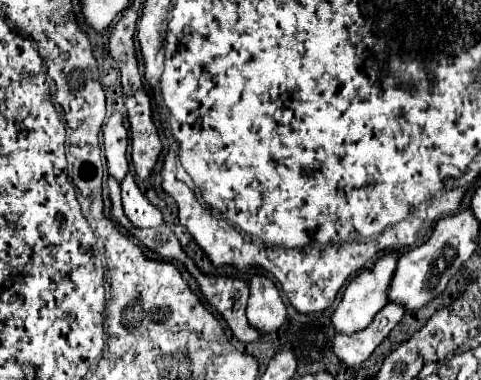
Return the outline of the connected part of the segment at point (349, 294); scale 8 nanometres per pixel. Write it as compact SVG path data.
M396 251L386 253L384 257L380 257L380 259L376 261L374 269L368 269L368 271L360 273L358 277L354 277L354 279L348 283L348 287L346 287L346 291L344 291L344 295L342 295L340 303L338 303L338 307L336 307L336 311L332 313L332 325L334 325L334 329L336 329L338 333L354 335L354 333L366 329L366 327L372 323L374 315L386 305L384 295L388 293L388 283L390 283L390 279L392 279L392 271L396 269L396 259L398 259L398 257L400 257L400 253L396 253Z

